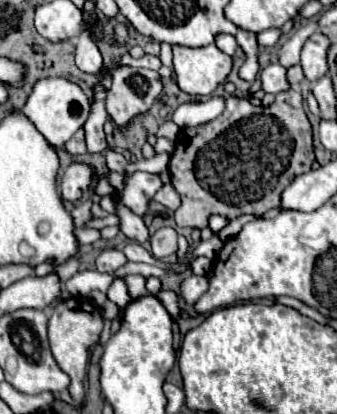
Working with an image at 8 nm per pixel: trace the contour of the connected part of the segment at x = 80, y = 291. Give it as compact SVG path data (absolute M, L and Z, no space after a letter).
M80 271L74 277L66 281L66 291L72 297L88 297L90 291L108 291L110 283L114 281L114 275L110 273L98 273L98 271Z

